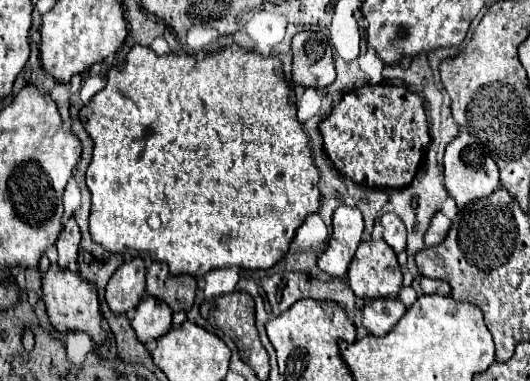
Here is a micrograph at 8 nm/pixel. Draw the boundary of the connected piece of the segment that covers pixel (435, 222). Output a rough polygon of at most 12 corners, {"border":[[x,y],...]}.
{"border":[[438,212],[424,238],[426,246],[442,244],[450,220]]}

